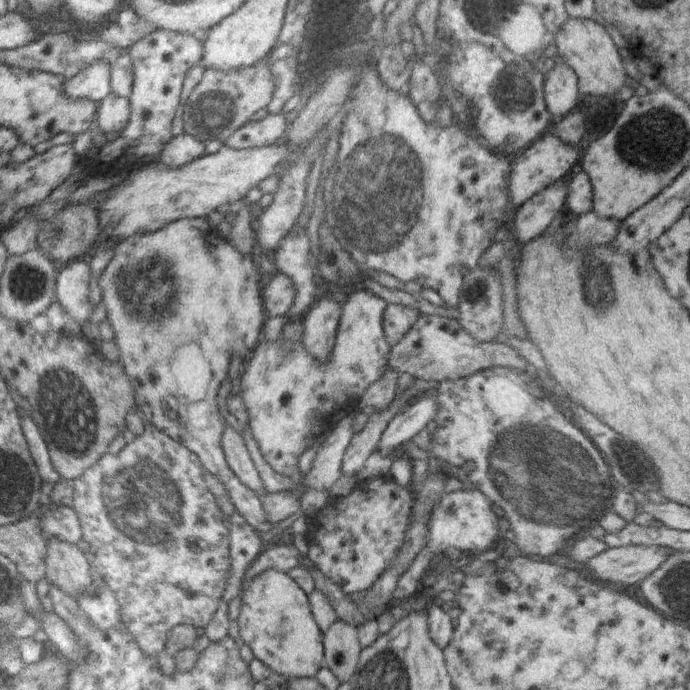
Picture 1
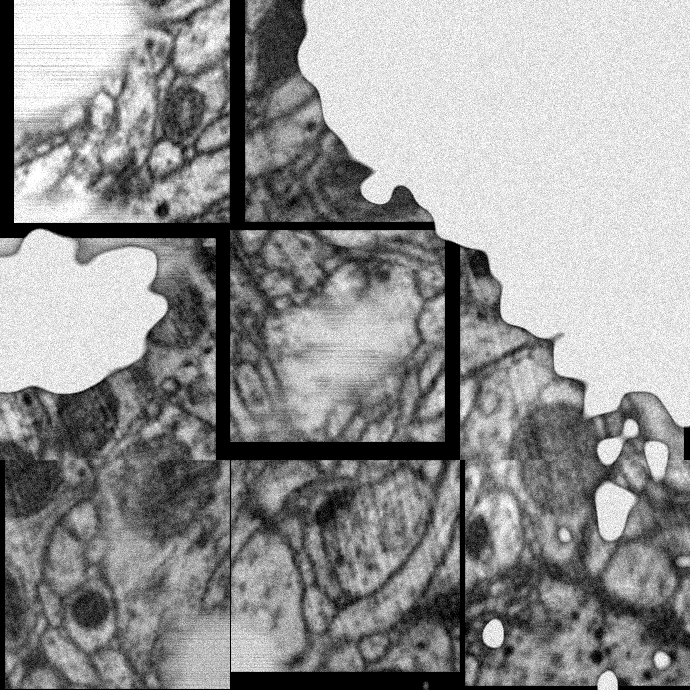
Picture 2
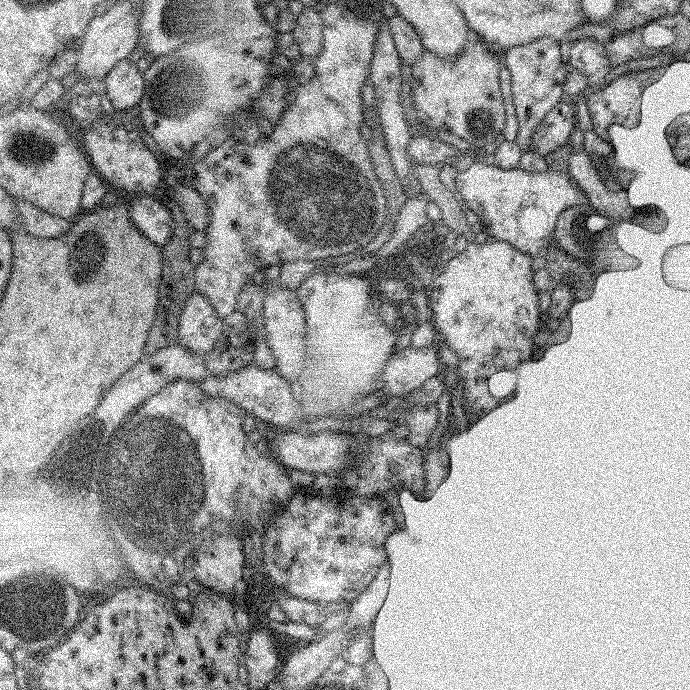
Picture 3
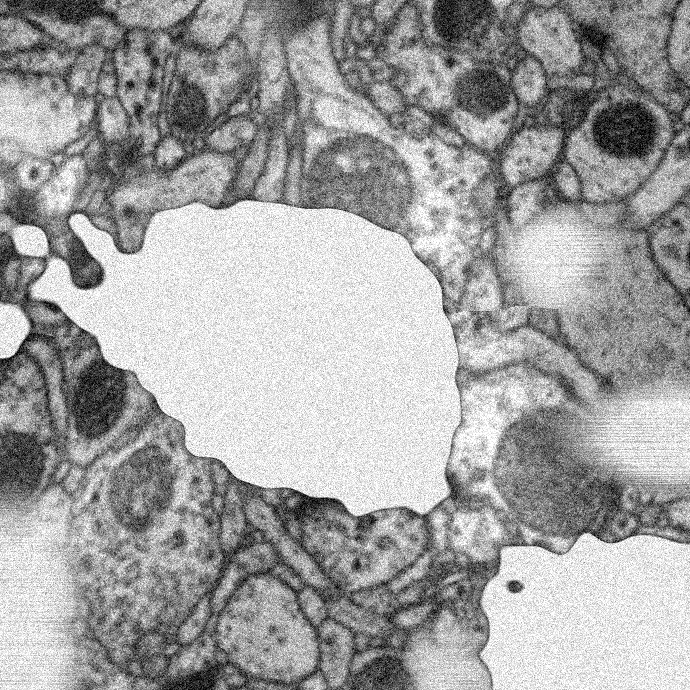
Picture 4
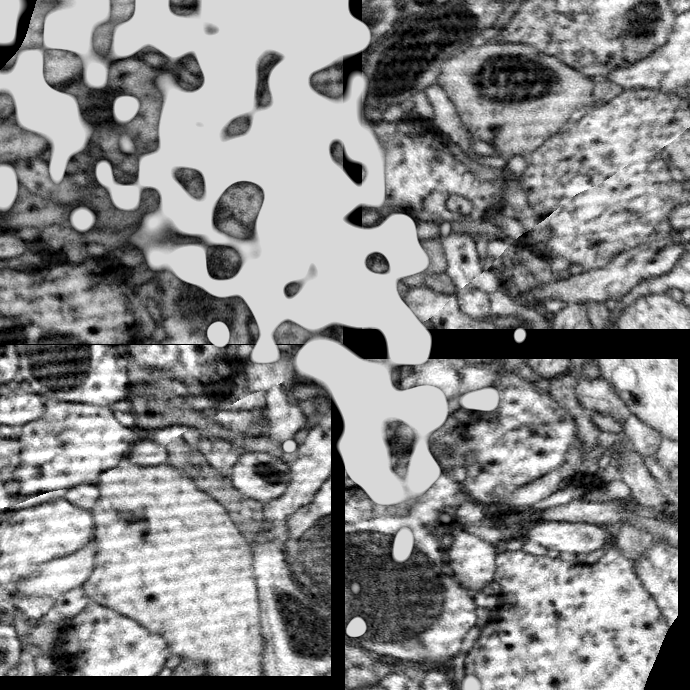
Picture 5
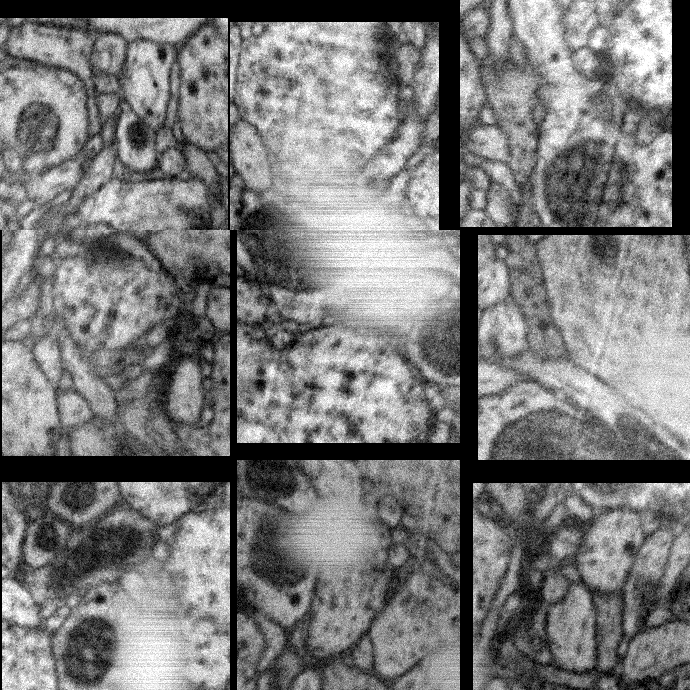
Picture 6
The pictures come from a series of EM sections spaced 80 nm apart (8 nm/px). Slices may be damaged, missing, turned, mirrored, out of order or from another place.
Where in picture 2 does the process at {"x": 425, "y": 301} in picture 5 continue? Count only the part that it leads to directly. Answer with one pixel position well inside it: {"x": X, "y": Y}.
{"x": 344, "y": 288}

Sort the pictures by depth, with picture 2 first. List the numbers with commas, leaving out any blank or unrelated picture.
2, 1, 4, 3, 6, 5

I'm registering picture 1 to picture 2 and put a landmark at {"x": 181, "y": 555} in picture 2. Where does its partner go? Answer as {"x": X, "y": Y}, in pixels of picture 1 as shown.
{"x": 182, "y": 563}

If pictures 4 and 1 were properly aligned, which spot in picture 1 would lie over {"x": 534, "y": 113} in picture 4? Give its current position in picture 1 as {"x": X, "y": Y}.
{"x": 558, "y": 120}

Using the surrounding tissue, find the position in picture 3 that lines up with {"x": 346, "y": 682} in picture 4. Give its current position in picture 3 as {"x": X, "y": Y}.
{"x": 360, "y": 689}

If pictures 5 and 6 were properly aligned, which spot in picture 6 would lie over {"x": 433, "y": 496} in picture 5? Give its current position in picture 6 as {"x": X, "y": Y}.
{"x": 181, "y": 254}

